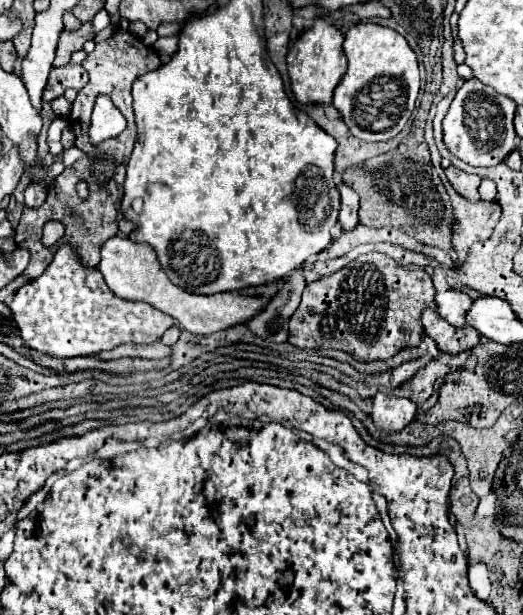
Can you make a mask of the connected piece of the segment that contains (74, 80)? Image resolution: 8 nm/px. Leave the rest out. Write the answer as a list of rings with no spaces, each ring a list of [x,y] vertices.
[[[66,64],[60,68],[52,68],[42,100],[52,102],[54,98],[62,96],[68,88],[82,90],[86,82],[88,82],[88,72],[82,68],[82,64]]]

